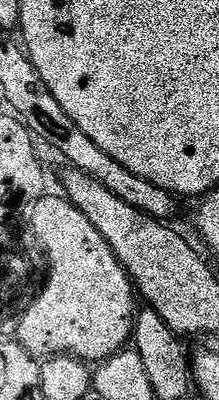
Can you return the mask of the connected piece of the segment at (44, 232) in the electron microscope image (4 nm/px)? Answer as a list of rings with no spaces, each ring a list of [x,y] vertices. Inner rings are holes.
[[[43,195],[34,204],[34,228],[40,231],[44,248],[49,251],[51,287],[40,292],[34,306],[23,309],[18,340],[29,352],[40,358],[71,354],[88,362],[107,360],[115,352],[121,351],[127,345],[124,344],[127,340],[129,343],[133,339],[138,317],[138,292],[128,269],[120,263],[115,250],[96,229],[94,222],[90,222],[90,218],[76,208],[71,200],[63,195],[52,195]]]

